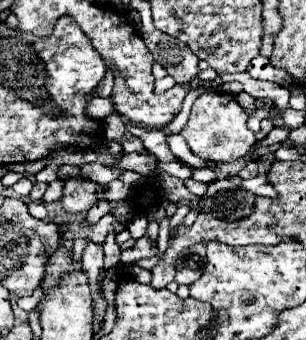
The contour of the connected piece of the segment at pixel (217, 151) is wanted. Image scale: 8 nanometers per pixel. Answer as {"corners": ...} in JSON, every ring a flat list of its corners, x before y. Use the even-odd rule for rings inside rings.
{"corners":[[192,108,188,124,182,128,190,150,202,160,212,162,234,162,242,158,256,142,254,132,246,126,248,114,242,108]]}

